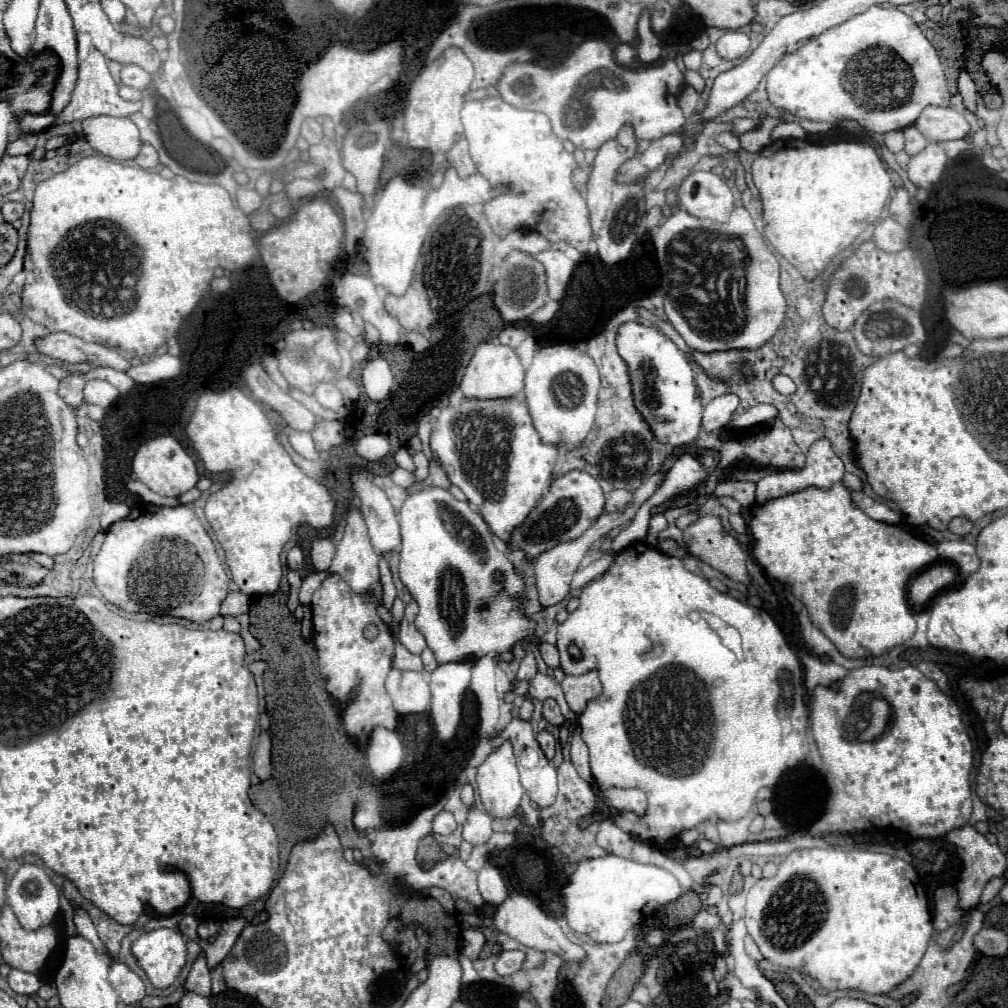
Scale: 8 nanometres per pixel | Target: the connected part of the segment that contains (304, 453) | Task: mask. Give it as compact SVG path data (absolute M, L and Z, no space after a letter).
M289 429L287 431L287 437L289 437L289 445L305 459L321 459L321 453L313 447L313 441L311 441L311 435L305 433L305 431L295 431L295 429Z

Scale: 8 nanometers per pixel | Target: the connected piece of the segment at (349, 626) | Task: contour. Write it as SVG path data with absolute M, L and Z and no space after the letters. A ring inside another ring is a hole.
M329 575L323 585L313 593L313 641L319 657L319 671L327 677L327 691L339 703L347 703L343 717L343 727L347 733L363 747L373 727L383 725L395 729L399 715L395 713L391 699L385 691L385 679L391 671L393 661L393 635L389 627L377 615L377 605L371 595L357 595L339 575ZM369 625L377 627L377 637L367 639L365 629ZM359 683L359 697L349 699L351 689Z

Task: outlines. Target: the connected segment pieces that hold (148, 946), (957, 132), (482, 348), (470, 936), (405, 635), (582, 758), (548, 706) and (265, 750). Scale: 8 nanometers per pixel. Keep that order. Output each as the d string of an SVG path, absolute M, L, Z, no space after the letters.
M171 929L149 931L133 943L133 955L149 981L163 989L175 981L185 965L185 939L181 933Z
M927 107L915 127L929 139L929 141L947 141L947 139L963 139L969 131L969 123L961 113L951 107Z
M483 341L477 345L467 371L461 381L461 391L465 397L477 397L477 399L495 399L495 397L515 397L523 391L523 367L517 357L517 353L501 345L497 341Z
M471 927L471 929L465 929L461 933L461 949L459 949L459 953L473 961L473 959L479 957L479 951L481 951L483 945L485 945L483 931L479 927Z
M411 601L407 603L405 607L405 615L403 615L403 621L401 621L401 633L399 633L399 641L415 655L421 655L421 651L427 647L425 643L425 637L421 635L421 631L417 631L415 627L415 617L417 617L417 603Z
M575 723L575 729L573 729L573 735L571 735L571 761L577 769L577 773L585 779L585 781L591 781L591 771L589 771L589 757L587 757L587 745L583 743L581 739L581 727L579 723Z
M547 699L543 703L543 717L553 725L563 725L563 721L565 721L565 717L563 717L559 705L555 703L555 699Z
M261 731L259 735L259 743L253 755L253 771L261 781L269 779L271 775L271 739L267 731Z

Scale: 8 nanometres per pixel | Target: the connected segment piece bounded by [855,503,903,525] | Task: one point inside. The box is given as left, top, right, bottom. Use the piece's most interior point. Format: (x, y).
(878, 511)

